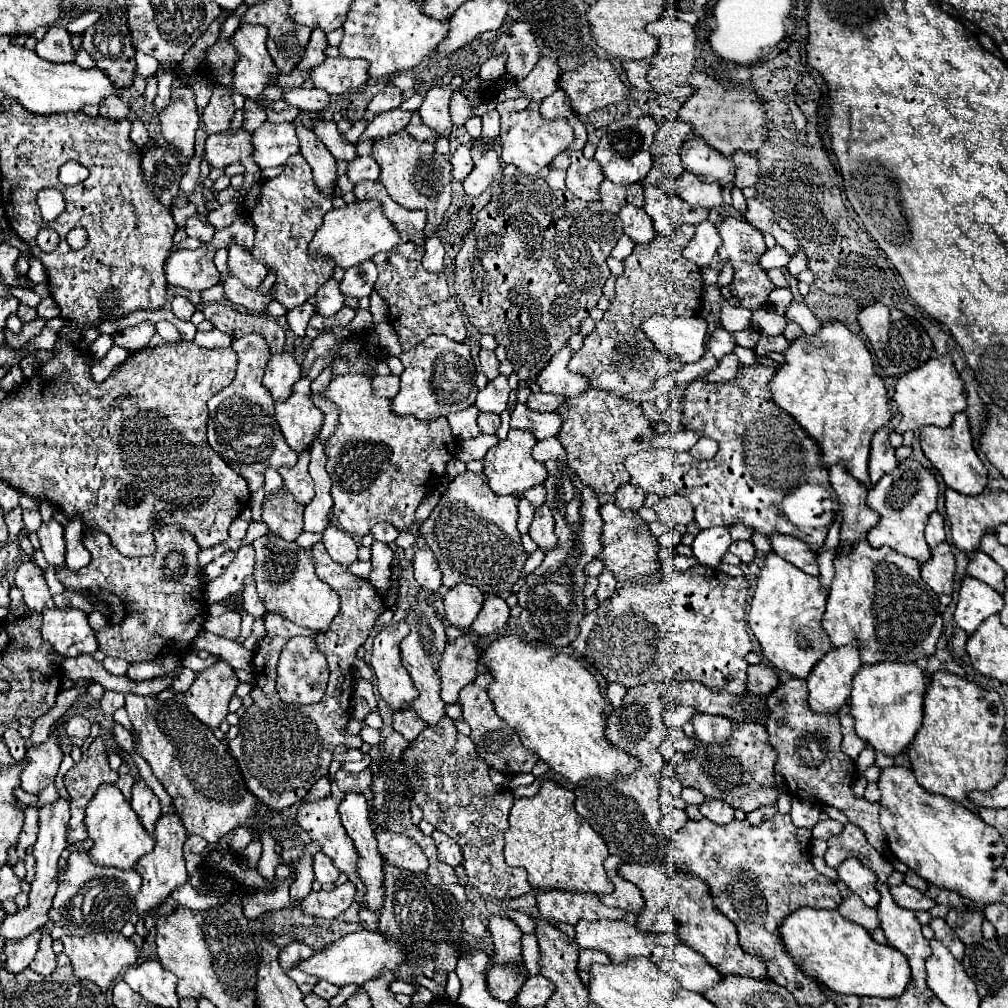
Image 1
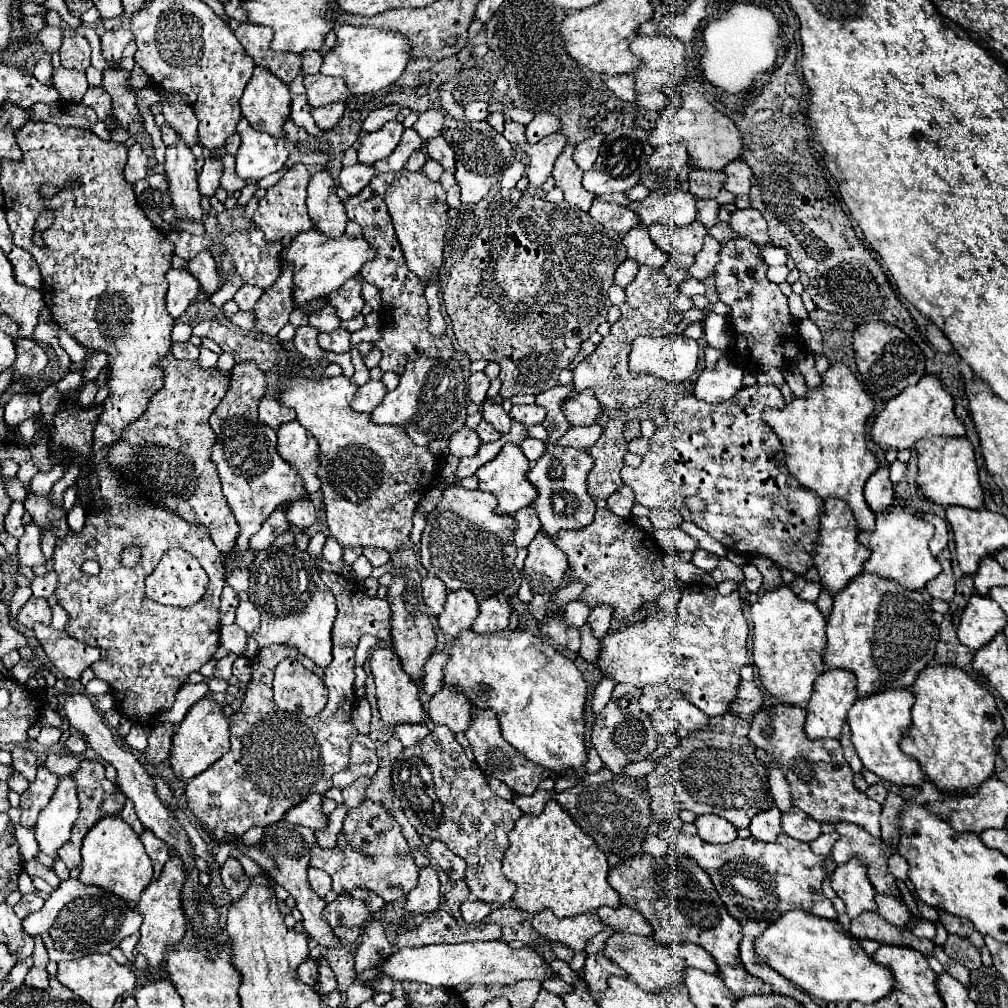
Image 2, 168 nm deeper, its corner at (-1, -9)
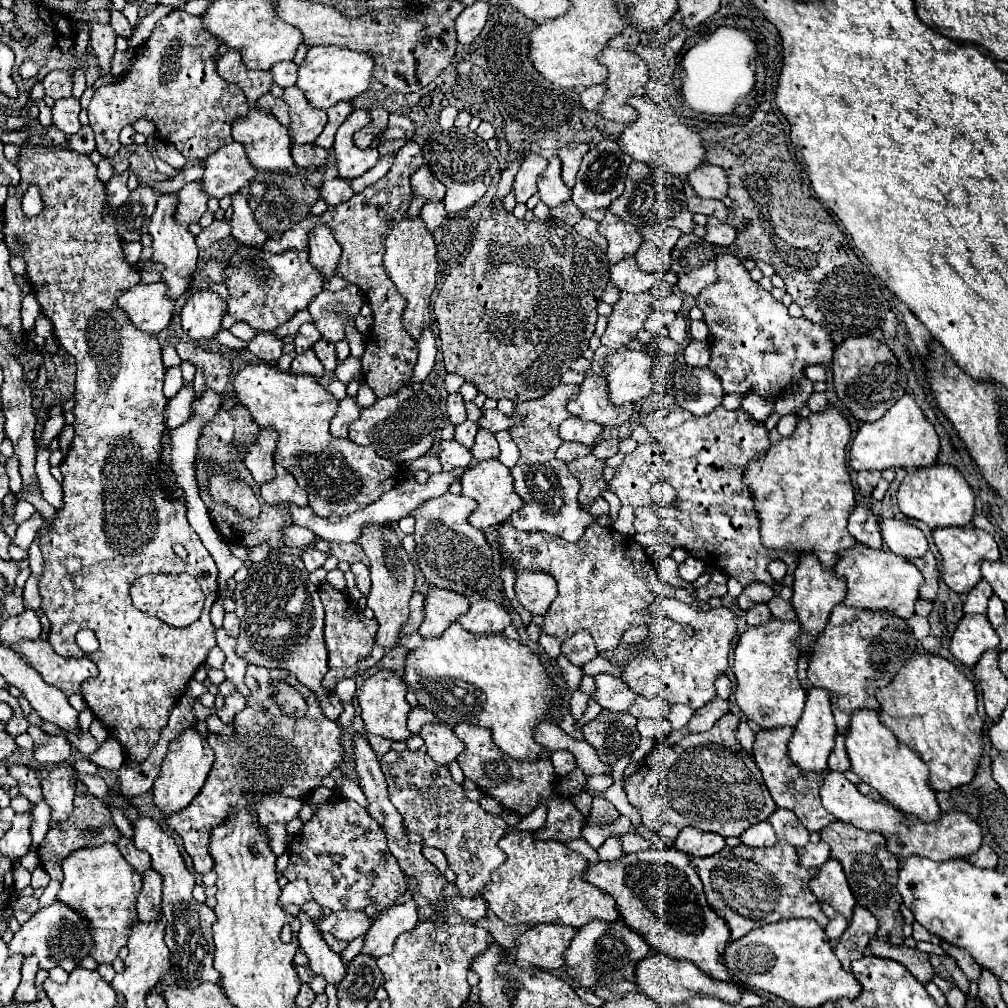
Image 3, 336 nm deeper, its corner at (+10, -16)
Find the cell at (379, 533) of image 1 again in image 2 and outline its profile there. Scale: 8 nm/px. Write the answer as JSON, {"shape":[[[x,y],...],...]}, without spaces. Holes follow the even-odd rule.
{"shape":[[[364,547],[362,549],[362,555],[368,557],[368,561],[378,567],[378,565],[384,565],[388,559],[390,559],[390,553],[386,549],[380,549],[380,547]]]}

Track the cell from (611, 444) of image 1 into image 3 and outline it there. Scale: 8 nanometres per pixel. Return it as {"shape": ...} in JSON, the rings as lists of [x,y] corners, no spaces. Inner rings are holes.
{"shape":[[[589,454],[589,456],[583,456],[583,458],[569,462],[567,466],[577,476],[577,480],[581,484],[579,504],[583,510],[589,510],[593,500],[597,496],[601,496],[601,492],[605,490],[605,480],[603,480],[605,462],[597,460],[593,454]]]}

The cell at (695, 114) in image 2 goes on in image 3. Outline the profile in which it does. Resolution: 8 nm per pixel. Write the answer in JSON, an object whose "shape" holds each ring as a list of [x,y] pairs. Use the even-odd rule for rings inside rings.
{"shape":[[[633,96],[627,100],[629,106],[637,110],[637,120],[631,122],[621,136],[617,138],[617,144],[625,154],[629,154],[635,162],[645,162],[649,168],[661,168],[665,172],[671,172],[679,178],[685,178],[691,168],[697,168],[703,164],[705,150],[701,146],[699,134],[695,134],[691,128],[683,126],[675,116],[671,106],[647,106],[645,96]]]}

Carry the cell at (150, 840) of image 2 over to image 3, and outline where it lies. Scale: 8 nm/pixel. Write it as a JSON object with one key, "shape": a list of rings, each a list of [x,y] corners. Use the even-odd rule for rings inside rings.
{"shape":[[[155,870],[143,874],[143,890],[137,900],[137,918],[141,922],[161,920],[161,876]]]}

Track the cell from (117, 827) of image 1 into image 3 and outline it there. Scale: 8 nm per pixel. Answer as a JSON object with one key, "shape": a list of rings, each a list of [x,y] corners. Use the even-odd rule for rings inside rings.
{"shape":[[[103,844],[101,848],[83,848],[69,854],[63,864],[63,874],[65,878],[61,880],[57,900],[77,910],[79,916],[89,922],[89,932],[93,936],[91,956],[99,964],[111,964],[117,958],[119,950],[127,946],[131,930],[129,926],[133,924],[133,920],[137,920],[135,904],[143,884],[141,876],[133,866],[127,864],[115,844]]]}

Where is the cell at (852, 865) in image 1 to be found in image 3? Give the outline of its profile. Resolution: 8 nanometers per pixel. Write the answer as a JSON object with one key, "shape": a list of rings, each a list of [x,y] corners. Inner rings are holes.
{"shape":[[[829,858],[819,868],[815,878],[809,882],[809,888],[817,900],[827,902],[829,906],[833,906],[839,914],[843,914],[849,920],[849,916],[853,914],[855,898],[853,898],[849,884],[847,884],[847,878],[843,874],[839,860]]]}

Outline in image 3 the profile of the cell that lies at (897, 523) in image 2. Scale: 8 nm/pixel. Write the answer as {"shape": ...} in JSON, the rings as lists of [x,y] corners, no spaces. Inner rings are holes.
{"shape":[[[857,544],[851,552],[847,552],[847,556],[837,560],[835,572],[847,582],[847,596],[845,596],[847,606],[873,610],[873,612],[885,610],[903,620],[909,620],[915,614],[913,608],[919,596],[917,592],[923,576],[921,572],[917,572],[917,568],[913,568],[913,564],[909,564],[907,558],[897,556],[893,552],[885,552],[885,550],[869,552],[869,548],[861,548]]]}

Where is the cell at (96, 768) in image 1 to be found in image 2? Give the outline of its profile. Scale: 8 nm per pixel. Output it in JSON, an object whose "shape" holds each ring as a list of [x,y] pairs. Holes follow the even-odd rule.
{"shape":[[[82,759],[80,763],[80,769],[74,771],[70,775],[74,781],[76,781],[76,793],[78,793],[78,801],[80,801],[80,817],[76,819],[74,827],[72,827],[72,835],[68,839],[66,845],[60,847],[60,859],[68,865],[68,869],[74,869],[80,865],[82,857],[80,857],[80,847],[82,847],[82,839],[86,835],[86,831],[100,819],[100,817],[106,817],[106,815],[118,815],[124,807],[124,793],[120,791],[120,787],[112,781],[106,779],[106,769],[100,761],[94,761],[94,759]]]}

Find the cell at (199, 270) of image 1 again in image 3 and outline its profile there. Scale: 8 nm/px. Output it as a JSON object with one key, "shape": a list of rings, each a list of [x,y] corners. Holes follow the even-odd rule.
{"shape":[[[137,284],[125,294],[121,294],[115,302],[131,320],[137,330],[157,334],[161,332],[171,316],[175,302],[165,296],[165,284]]]}

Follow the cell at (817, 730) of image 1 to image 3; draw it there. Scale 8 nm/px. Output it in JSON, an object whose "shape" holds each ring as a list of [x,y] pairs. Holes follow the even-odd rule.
{"shape":[[[773,728],[773,730],[759,730],[755,736],[755,744],[753,744],[753,758],[763,774],[763,780],[775,800],[775,804],[779,808],[787,808],[793,810],[797,814],[797,818],[803,822],[803,826],[809,832],[819,832],[821,828],[825,828],[827,824],[835,822],[835,816],[829,814],[817,792],[821,786],[821,778],[825,778],[825,774],[829,770],[823,772],[823,776],[801,776],[801,772],[797,772],[797,768],[793,768],[793,764],[789,764],[789,756],[787,756],[787,742],[791,738],[791,730],[793,728]]]}

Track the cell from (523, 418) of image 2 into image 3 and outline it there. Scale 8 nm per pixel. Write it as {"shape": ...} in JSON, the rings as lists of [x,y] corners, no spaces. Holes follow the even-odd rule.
{"shape":[[[483,408],[483,416],[479,418],[479,428],[485,428],[489,432],[499,432],[499,430],[509,430],[509,424],[513,424],[511,416],[501,414],[499,410],[485,410]]]}

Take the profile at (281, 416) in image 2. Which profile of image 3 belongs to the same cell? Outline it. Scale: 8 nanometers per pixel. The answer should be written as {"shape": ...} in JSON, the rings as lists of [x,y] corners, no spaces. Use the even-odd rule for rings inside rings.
{"shape":[[[259,432],[257,444],[249,446],[245,466],[249,468],[249,472],[257,484],[271,482],[275,476],[275,468],[273,468],[275,442],[277,442],[277,436],[273,436],[273,432]]]}

